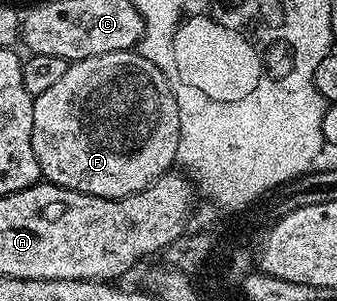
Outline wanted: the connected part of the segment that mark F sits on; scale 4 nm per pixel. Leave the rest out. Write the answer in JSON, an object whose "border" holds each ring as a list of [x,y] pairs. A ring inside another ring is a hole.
{"border":[[[136,50],[97,54],[89,58],[76,59],[67,66],[64,75],[51,88],[45,89],[45,93],[34,96],[34,101],[33,153],[39,162],[42,178],[48,183],[56,183],[59,187],[93,197],[120,199],[149,187],[154,179],[160,179],[162,175],[168,174],[176,166],[179,154],[181,117],[177,113],[177,101],[173,97],[173,89],[169,89],[169,81],[165,81],[165,73],[161,73],[161,69],[157,69],[157,65],[153,65],[153,61],[149,61]]]}

